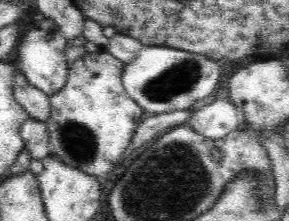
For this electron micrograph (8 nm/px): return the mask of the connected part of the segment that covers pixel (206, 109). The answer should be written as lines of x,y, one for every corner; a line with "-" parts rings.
229,99
215,100
193,112
187,124
192,130
210,140
218,140
238,129
242,112

